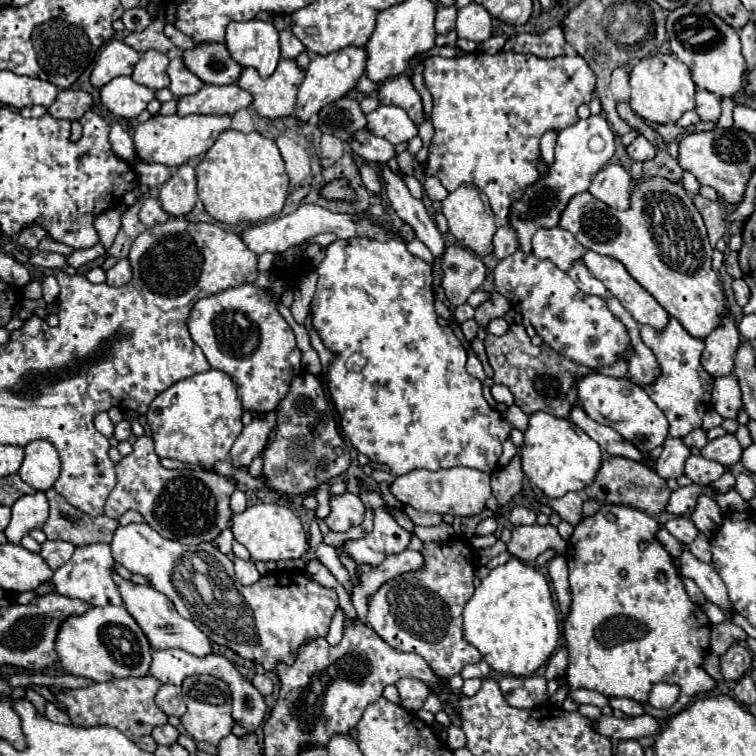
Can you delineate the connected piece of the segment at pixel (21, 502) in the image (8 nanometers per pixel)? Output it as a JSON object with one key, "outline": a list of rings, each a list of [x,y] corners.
{"outline":[[[43,492],[21,496],[11,506],[11,522],[5,528],[7,540],[13,544],[19,544],[25,534],[29,534],[35,528],[43,528],[45,520],[49,516],[49,504]]]}

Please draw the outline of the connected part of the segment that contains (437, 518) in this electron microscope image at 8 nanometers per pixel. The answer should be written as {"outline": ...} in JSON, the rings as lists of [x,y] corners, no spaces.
{"outline":[[[405,506],[405,512],[411,516],[411,520],[417,524],[417,526],[437,526],[441,524],[441,514],[431,514],[431,512],[419,512],[415,510],[413,506]]]}

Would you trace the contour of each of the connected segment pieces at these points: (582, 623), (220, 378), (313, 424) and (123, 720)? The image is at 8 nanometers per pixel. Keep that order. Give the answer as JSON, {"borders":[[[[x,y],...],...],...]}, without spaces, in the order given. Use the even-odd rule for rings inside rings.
{"borders":[[[[603,504],[597,514],[583,518],[567,544],[569,584],[571,584],[571,608],[563,624],[563,636],[569,652],[569,666],[565,672],[567,686],[571,690],[587,688],[605,696],[625,696],[641,702],[643,710],[659,720],[667,720],[681,712],[689,702],[703,692],[711,692],[717,682],[703,670],[703,658],[709,654],[711,622],[687,596],[681,576],[667,554],[667,550],[655,540],[659,524],[643,510],[619,504]],[[625,570],[625,578],[621,576]],[[665,572],[667,580],[659,582],[657,574]],[[657,682],[677,684],[681,694],[669,710],[657,710],[649,704],[647,694]]],[[[207,370],[189,378],[183,378],[179,382],[175,382],[171,388],[167,388],[165,392],[161,392],[149,406],[147,412],[147,420],[149,426],[153,430],[153,440],[155,440],[155,452],[161,458],[171,458],[171,460],[179,460],[191,466],[205,466],[207,470],[213,468],[213,464],[217,460],[225,460],[229,458],[229,450],[235,442],[235,438],[241,434],[243,424],[241,424],[241,400],[237,394],[237,386],[235,382],[221,370]]],[[[305,374],[293,380],[289,394],[279,402],[279,430],[275,430],[275,440],[267,444],[263,460],[263,476],[267,478],[267,486],[295,496],[315,490],[319,484],[333,480],[349,468],[351,456],[347,444],[337,432],[317,376]]],[[[143,676],[143,678],[117,678],[109,682],[97,682],[87,688],[77,690],[57,690],[55,700],[67,710],[73,724],[111,724],[119,728],[129,740],[137,742],[141,736],[151,734],[155,726],[167,724],[167,716],[155,704],[155,692],[159,690],[161,682]]]]}

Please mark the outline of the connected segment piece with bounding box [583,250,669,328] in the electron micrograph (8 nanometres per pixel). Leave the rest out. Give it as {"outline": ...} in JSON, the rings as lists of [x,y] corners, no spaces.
{"outline":[[[587,250],[583,262],[639,324],[649,324],[653,328],[663,328],[663,324],[667,324],[669,314],[635,278],[629,276],[619,260]]]}

